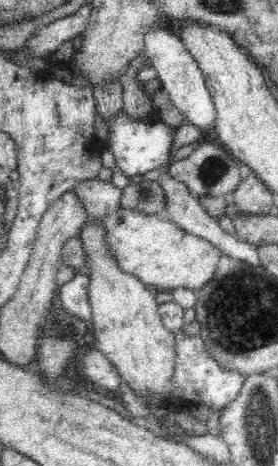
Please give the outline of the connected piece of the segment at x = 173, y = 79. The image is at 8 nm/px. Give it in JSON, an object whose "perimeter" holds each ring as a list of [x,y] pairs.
{"perimeter":[[[160,26],[145,28],[144,54],[157,71],[162,87],[171,99],[172,105],[184,116],[187,123],[197,126],[203,134],[209,134],[214,127],[215,112],[205,77],[193,55],[185,48],[181,37],[177,37]]]}

